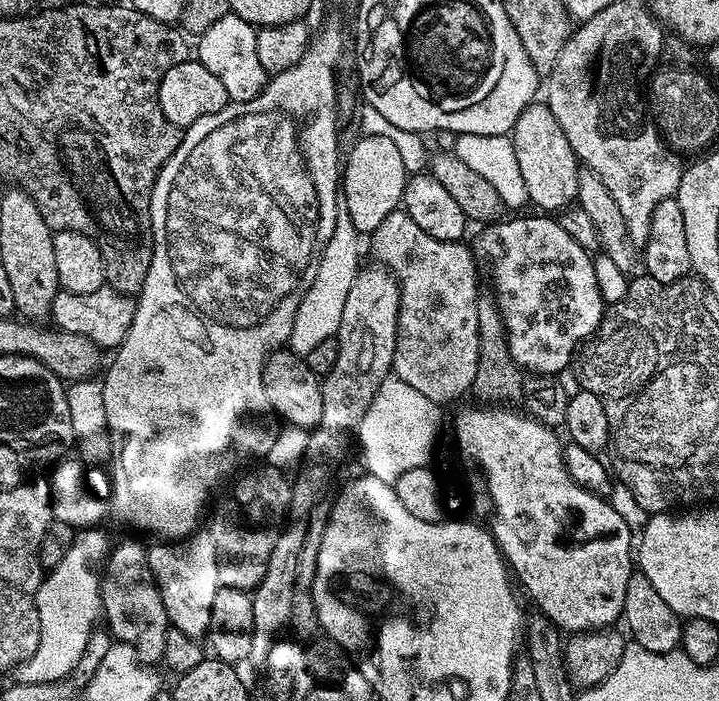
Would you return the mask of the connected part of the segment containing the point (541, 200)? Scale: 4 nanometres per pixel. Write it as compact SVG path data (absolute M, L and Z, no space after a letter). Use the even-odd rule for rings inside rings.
M533 102L518 118L518 122L510 133L514 154L518 154L518 167L522 169L522 178L526 182L529 201L537 204L539 211L544 214L556 214L567 209L577 199L579 194L579 176L581 165L576 158L576 152L566 142L566 134L562 134L562 126L558 126L558 118L549 110L547 103Z

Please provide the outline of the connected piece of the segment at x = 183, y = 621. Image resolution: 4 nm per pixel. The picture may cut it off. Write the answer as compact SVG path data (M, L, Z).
M197 530L175 542L156 542L148 548L148 565L156 579L162 606L166 606L169 625L195 640L207 637L210 606L214 606L214 594L222 587L211 531Z

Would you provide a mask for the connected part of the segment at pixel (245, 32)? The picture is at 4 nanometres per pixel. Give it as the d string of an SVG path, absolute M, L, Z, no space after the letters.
M234 15L223 16L210 26L210 30L199 33L200 53L198 59L222 86L226 86L226 94L232 102L250 102L264 89L270 79L270 73L262 70L262 61L258 59L258 42L256 28L242 18Z

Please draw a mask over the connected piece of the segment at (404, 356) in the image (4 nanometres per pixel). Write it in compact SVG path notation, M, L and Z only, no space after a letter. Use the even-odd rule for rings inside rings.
M397 210L389 214L385 221L371 233L370 240L384 255L383 263L400 281L400 313L396 331L396 349L392 359L392 372L402 382L414 386L418 394L426 394L438 406L445 406L450 400L471 389L478 374L480 354L480 334L478 332L478 283L476 284L476 260L467 248L467 243L454 240L430 238L414 218Z

